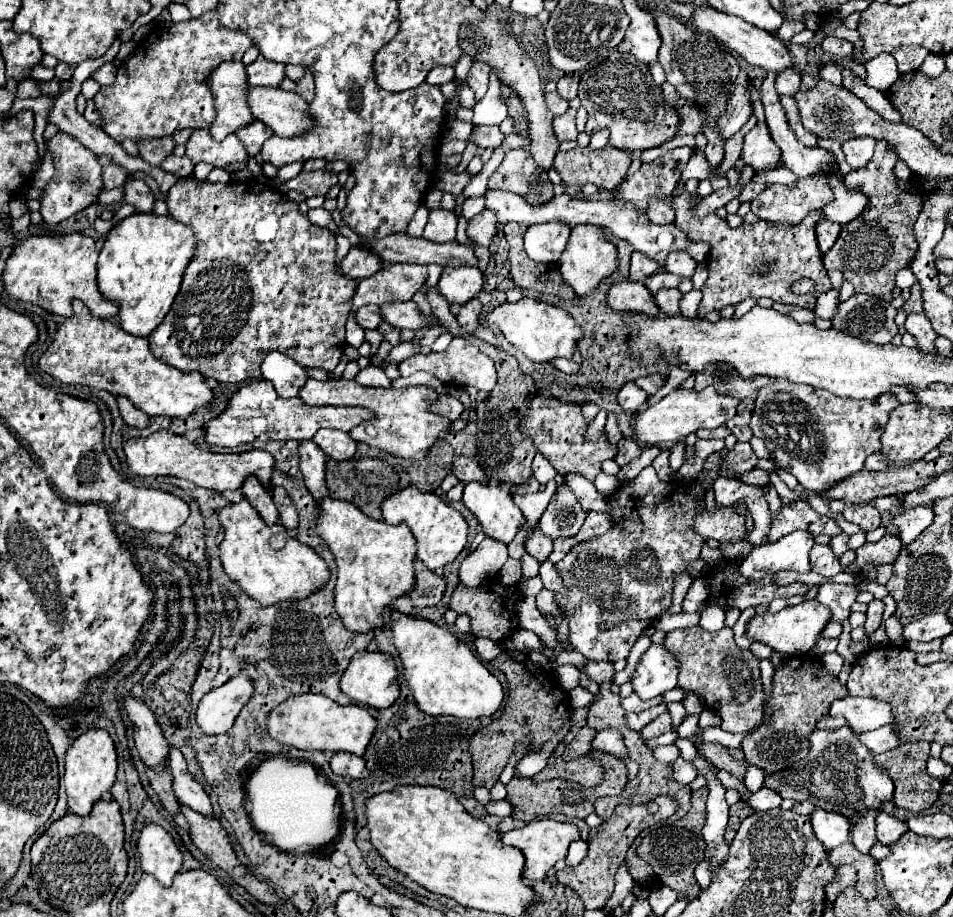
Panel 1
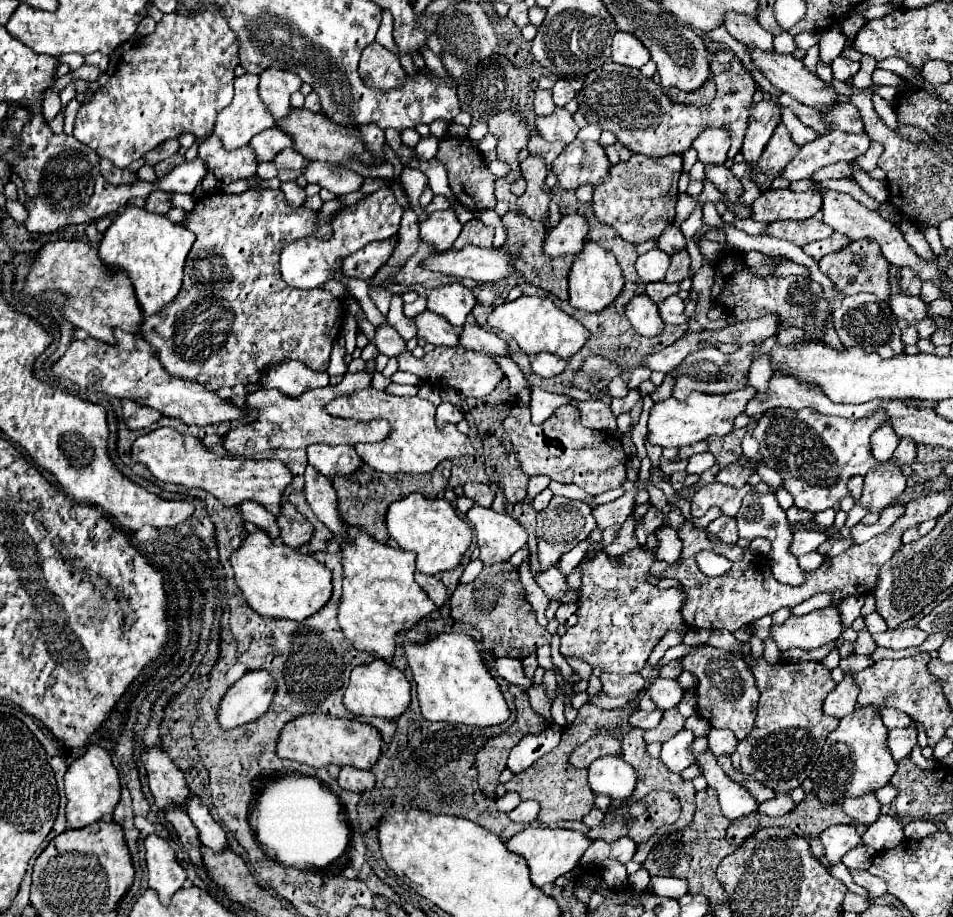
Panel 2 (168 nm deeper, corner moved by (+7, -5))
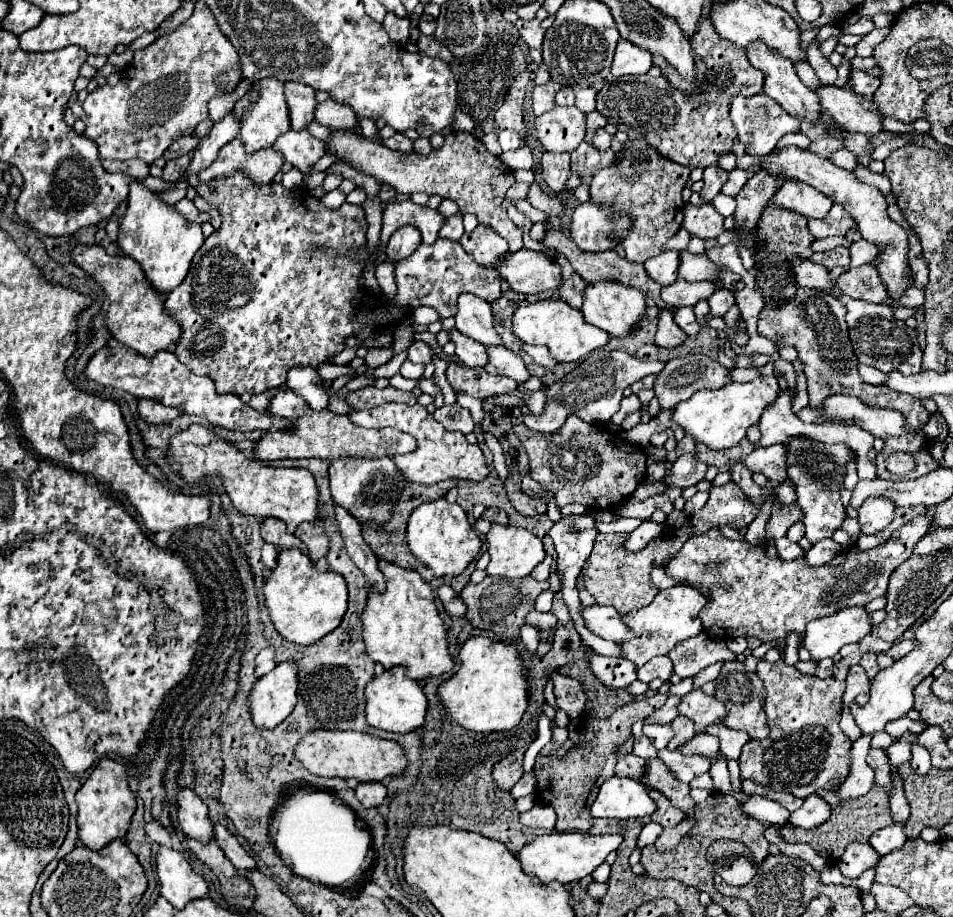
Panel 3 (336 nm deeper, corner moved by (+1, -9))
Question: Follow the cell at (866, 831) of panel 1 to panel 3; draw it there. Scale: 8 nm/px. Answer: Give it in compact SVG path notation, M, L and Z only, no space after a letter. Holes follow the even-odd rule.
M868 751L866 763L868 763L868 765L874 769L874 773L876 773L874 783L876 783L876 785L882 785L882 787L886 787L886 789L890 789L890 767L888 767L888 761L886 761L886 753L884 753L884 751Z

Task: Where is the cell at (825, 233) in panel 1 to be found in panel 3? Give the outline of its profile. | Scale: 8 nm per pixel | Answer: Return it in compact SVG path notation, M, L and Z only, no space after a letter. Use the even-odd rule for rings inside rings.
M836 247L836 249L826 251L826 253L814 253L810 257L810 261L824 265L828 271L834 267L848 267L850 265L850 251L846 247Z

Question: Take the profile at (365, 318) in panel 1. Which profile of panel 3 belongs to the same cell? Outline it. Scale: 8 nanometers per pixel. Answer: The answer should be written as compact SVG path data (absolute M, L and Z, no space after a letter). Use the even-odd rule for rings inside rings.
M416 341L416 343L412 343L412 345L408 347L408 359L414 359L416 363L428 365L428 363L434 359L434 355L432 355L430 347L428 347L424 341Z

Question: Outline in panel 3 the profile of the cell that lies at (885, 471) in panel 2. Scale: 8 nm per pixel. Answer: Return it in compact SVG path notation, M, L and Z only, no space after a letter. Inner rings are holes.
M870 497L858 509L858 523L864 535L874 535L882 531L894 517L894 503L886 497Z

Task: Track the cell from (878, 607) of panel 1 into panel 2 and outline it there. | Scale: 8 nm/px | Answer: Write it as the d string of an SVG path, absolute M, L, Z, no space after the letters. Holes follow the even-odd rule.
M864 627L862 631L858 631L858 639L854 641L854 651L862 653L862 655L872 655L874 649L876 649L876 643L872 641L870 631Z

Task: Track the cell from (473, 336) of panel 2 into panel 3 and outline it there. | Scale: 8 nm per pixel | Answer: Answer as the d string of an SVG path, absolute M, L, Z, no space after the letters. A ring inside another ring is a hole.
M498 345L498 347L488 347L488 355L490 355L490 361L488 365L484 367L490 375L504 375L504 377L510 377L514 379L518 385L520 383L526 383L530 373L522 361L520 355L514 355L512 351L508 351L504 345Z

